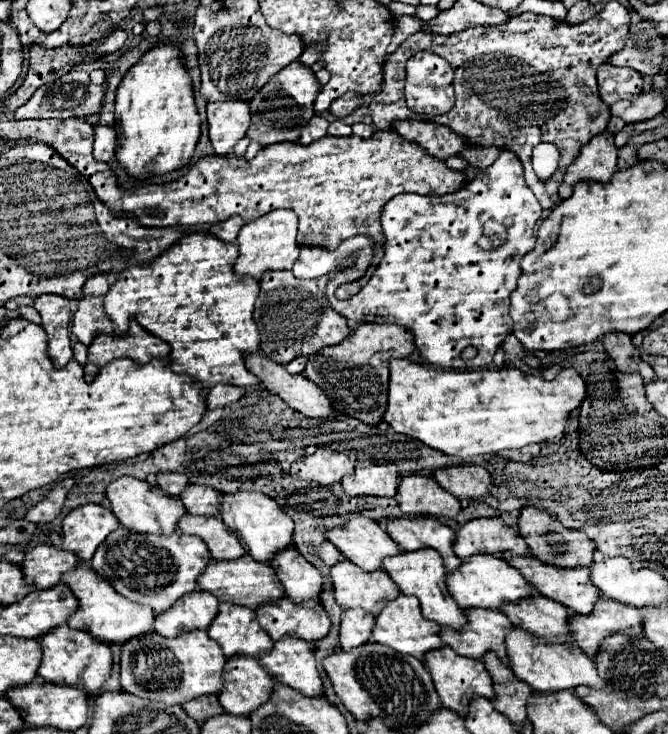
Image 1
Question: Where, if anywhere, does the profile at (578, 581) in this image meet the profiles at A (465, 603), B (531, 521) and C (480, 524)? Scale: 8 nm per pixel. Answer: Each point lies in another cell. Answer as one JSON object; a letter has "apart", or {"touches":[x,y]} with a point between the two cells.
{"A":{"touches":[520,573]},"B":{"touches":[555,565]},"C":{"touches":[514,553]}}

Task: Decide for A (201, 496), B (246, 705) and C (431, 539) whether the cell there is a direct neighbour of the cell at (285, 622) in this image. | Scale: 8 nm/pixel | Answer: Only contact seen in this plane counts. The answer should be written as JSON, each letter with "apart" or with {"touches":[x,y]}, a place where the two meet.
{"A":"apart","B":"apart","C":"apart"}

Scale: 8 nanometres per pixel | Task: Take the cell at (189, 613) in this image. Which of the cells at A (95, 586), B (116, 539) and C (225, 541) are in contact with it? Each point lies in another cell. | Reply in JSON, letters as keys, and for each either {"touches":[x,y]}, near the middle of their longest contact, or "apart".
{"A":{"touches":[154,621]},"B":{"touches":[175,601]},"C":"apart"}

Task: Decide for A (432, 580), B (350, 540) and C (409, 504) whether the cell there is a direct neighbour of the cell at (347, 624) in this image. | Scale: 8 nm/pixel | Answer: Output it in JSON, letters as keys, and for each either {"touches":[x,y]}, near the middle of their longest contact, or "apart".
{"A":"apart","B":"apart","C":"apart"}

